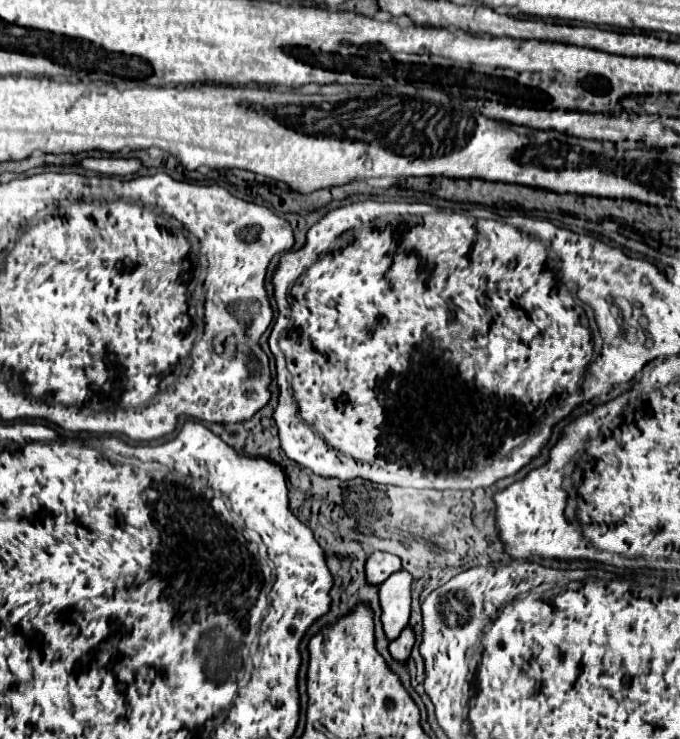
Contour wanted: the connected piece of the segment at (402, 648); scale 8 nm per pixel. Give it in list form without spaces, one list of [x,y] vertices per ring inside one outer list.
[[[406,627],[398,639],[394,639],[390,645],[388,645],[388,651],[390,655],[400,661],[400,663],[406,663],[408,661],[408,655],[412,651],[412,645],[414,645],[414,633],[410,627]]]

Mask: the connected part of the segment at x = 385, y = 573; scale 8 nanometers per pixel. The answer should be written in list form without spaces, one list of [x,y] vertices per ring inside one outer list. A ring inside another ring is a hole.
[[[374,551],[368,561],[366,561],[366,581],[370,585],[382,585],[392,573],[400,571],[400,557],[384,553],[384,551]]]

